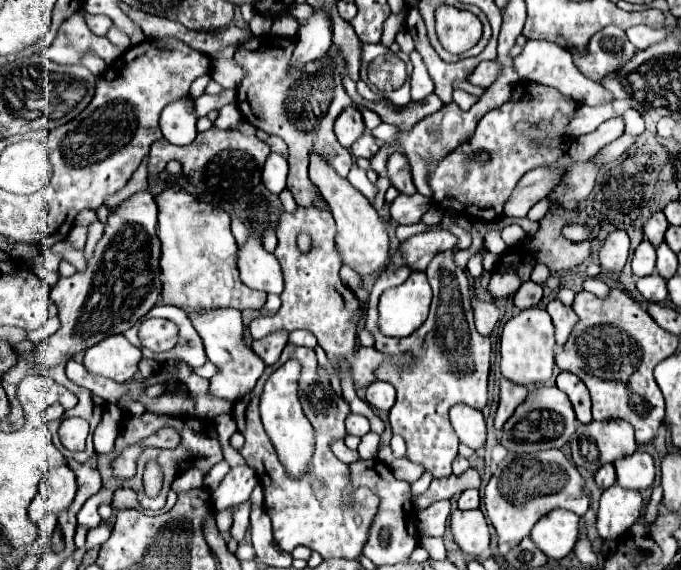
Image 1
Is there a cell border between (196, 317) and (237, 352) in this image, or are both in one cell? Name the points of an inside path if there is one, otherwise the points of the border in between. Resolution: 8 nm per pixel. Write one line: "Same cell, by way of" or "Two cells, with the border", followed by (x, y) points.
Same cell, by way of (217, 332)

